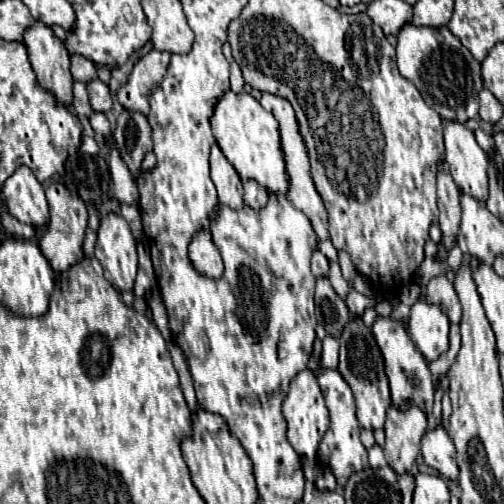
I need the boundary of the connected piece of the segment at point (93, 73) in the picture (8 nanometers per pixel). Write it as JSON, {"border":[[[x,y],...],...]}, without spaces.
{"border":[[[71,55],[71,73],[75,81],[89,83],[91,79],[97,79],[97,67],[89,59],[81,55]]]}

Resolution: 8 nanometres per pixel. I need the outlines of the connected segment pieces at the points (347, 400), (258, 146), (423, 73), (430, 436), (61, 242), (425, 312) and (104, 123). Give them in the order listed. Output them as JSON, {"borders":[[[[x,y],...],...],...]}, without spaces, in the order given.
{"borders":[[[[325,369],[319,377],[317,377],[319,385],[321,385],[321,391],[323,391],[323,397],[325,397],[325,403],[327,403],[327,409],[329,409],[329,419],[331,419],[331,427],[329,431],[325,433],[323,441],[319,443],[319,461],[327,467],[331,467],[339,487],[337,491],[343,491],[347,479],[355,473],[355,471],[361,471],[367,463],[367,449],[363,447],[361,439],[359,439],[359,423],[355,419],[355,399],[351,399],[351,387],[347,387],[347,383],[343,383],[343,377],[339,375],[339,371],[335,369]]],[[[225,91],[219,97],[219,103],[215,103],[215,111],[211,115],[211,131],[223,155],[237,169],[243,181],[255,179],[269,193],[287,193],[287,171],[283,163],[277,121],[269,111],[261,107],[261,103],[253,95],[243,91]]],[[[407,23],[397,33],[397,67],[413,81],[425,103],[445,121],[467,121],[479,111],[479,91],[483,89],[479,61],[451,35],[447,27],[415,27]]],[[[443,427],[431,429],[421,439],[421,453],[429,467],[437,469],[447,479],[459,477],[459,465],[455,459],[455,445]]],[[[53,183],[47,187],[47,201],[51,203],[51,223],[43,239],[39,241],[43,255],[49,259],[55,273],[67,271],[67,267],[75,265],[79,259],[83,259],[83,237],[87,229],[87,207],[77,197],[71,195],[63,183]]],[[[421,295],[411,307],[407,335],[419,353],[427,361],[433,361],[449,349],[449,319],[437,305],[425,303]]],[[[93,113],[89,121],[91,121],[91,127],[97,135],[103,135],[107,141],[111,139],[111,125],[103,113]]]]}

